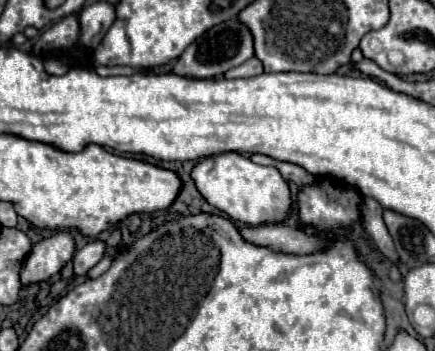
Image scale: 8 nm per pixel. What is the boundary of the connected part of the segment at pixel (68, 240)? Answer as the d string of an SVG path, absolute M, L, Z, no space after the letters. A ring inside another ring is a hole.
M67 231L53 233L51 237L41 239L33 245L21 267L21 285L27 287L31 283L47 281L49 277L57 275L63 265L73 257L73 251L73 237Z

